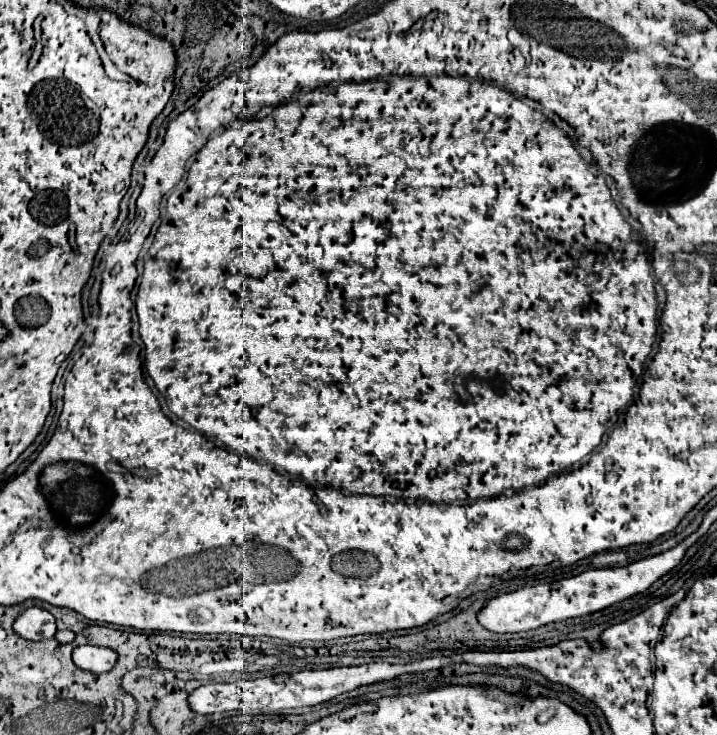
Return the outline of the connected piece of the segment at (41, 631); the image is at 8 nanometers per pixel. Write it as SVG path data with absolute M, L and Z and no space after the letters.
M38 607L26 609L16 621L14 621L14 633L28 641L46 641L56 635L56 623L54 617Z

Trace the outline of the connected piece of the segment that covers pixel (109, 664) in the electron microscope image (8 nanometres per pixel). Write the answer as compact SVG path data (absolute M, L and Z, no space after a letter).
M82 645L76 647L72 653L74 665L82 671L102 675L108 673L116 663L116 653L108 647L94 647L94 645Z

